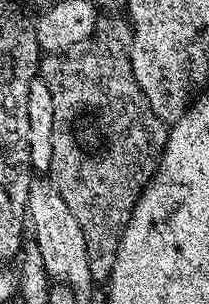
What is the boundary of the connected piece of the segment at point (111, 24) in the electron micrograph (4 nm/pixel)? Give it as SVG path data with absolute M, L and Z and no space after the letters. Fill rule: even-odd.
M101 16L97 19L97 26L93 29L93 34L89 41L82 47L85 56L81 58L97 58L95 60L85 60L91 62L91 70L103 72L103 96L101 100L91 100L87 102L87 107L83 104L73 104L73 106L55 106L55 128L53 129L53 139L51 140L51 164L47 171L48 181L53 183L54 188L67 200L67 208L75 212L75 220L83 228L83 236L87 240L87 264L91 268L91 276L94 283L108 283L111 272L115 268L115 256L119 252L119 240L127 228L127 224L133 215L135 204L145 187L153 181L153 174L157 170L157 165L161 163L161 157L165 151L165 145L169 139L169 126L155 112L151 112L151 104L147 104L147 96L139 88L135 80L135 72L131 68L130 50L133 47L133 27L130 26L128 17L125 16ZM88 115L93 117L93 122L97 125L97 130L101 133L101 150L94 154L88 154L83 147L77 143L77 117Z

